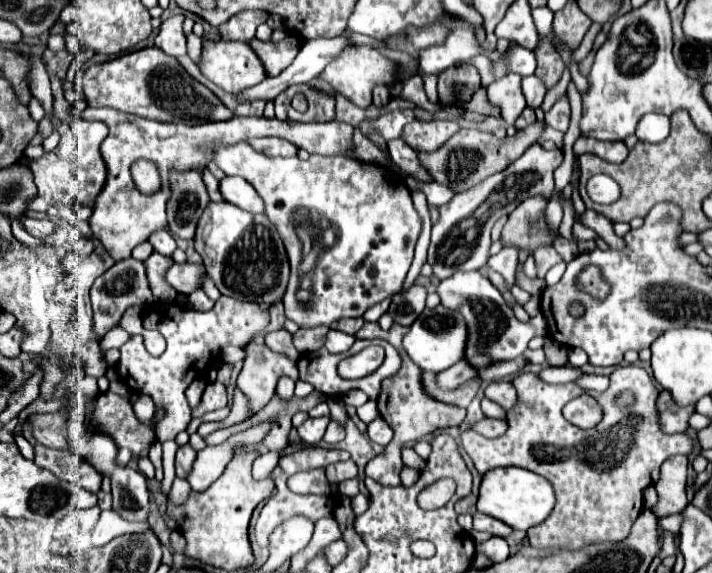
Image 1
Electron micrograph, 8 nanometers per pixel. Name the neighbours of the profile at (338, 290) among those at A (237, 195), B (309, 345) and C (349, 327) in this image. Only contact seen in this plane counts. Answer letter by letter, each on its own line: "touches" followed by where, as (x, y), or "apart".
A: touches (252, 187)
B: touches (315, 327)
C: touches (345, 318)

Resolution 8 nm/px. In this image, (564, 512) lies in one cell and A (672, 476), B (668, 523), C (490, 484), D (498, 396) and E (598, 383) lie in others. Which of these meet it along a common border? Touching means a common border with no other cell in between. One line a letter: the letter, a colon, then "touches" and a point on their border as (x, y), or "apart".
A: touches (664, 461)
B: apart
C: touches (534, 473)
D: touches (517, 395)
E: touches (601, 391)

